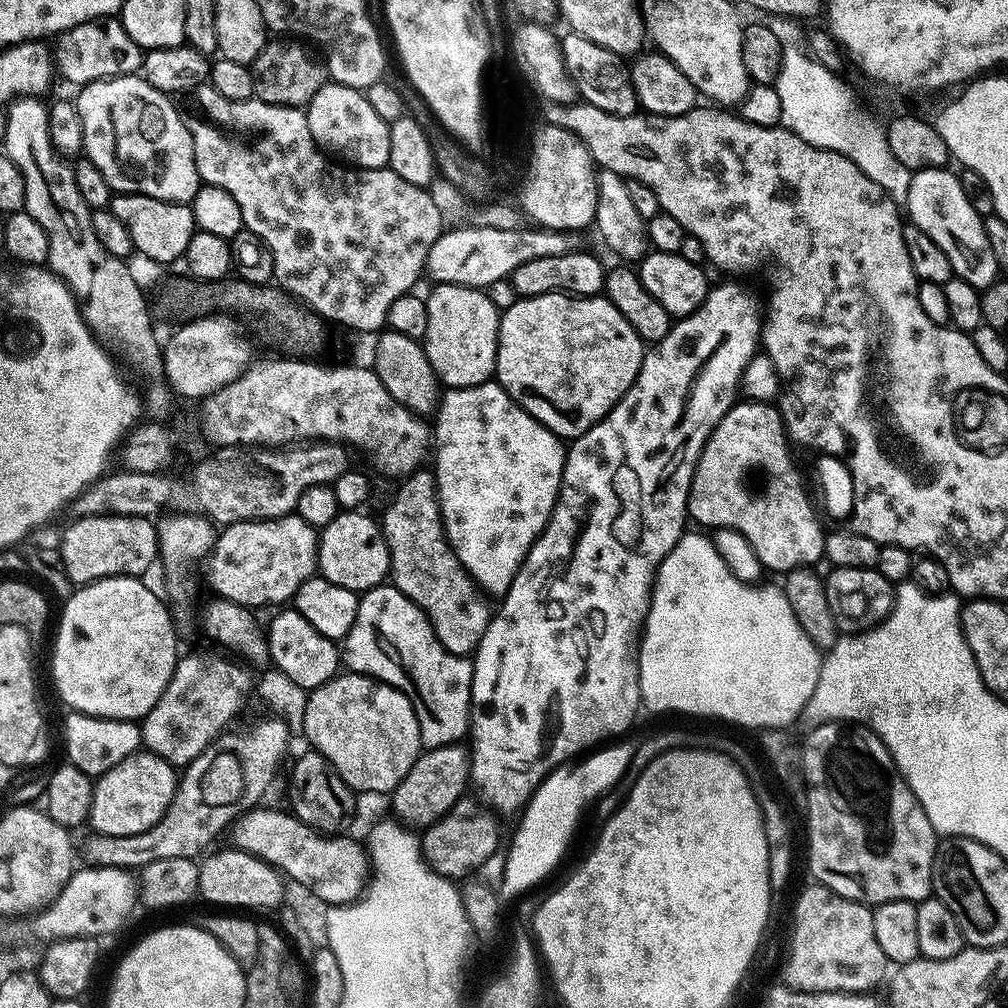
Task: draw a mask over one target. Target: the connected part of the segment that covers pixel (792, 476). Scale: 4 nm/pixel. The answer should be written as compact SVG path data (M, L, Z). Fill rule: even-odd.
M745 399L733 404L704 443L688 495L688 514L693 521L705 524L700 526L708 530L738 530L738 534L742 534L742 538L754 546L754 554L758 554L769 573L787 574L795 568L816 566L816 563L821 563L824 554L826 528L820 525L816 517L816 508L800 481L800 472L792 461L788 444L790 437L784 418L775 403Z

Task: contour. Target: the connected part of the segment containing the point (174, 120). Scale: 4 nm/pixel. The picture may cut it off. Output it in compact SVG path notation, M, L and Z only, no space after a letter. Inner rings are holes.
M140 74L135 76L119 76L109 80L95 80L83 85L79 92L80 96L77 95L75 101L78 114L82 118L83 155L90 162L94 162L94 166L98 166L98 170L102 173L102 178L106 178L106 182L112 187L113 193L133 192L134 194L146 194L150 198L158 198L166 202L174 202L175 204L186 204L196 197L198 190L202 186L202 181L198 174L198 166L194 162L194 142L190 138L190 130L184 125L181 109L176 109L176 104L172 101L175 99L169 93L162 90L154 90L154 86L150 86L150 82L146 82L143 75Z

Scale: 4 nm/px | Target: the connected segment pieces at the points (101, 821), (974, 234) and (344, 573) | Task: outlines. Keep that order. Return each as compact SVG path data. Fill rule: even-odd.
M147 750L130 754L130 758L122 758L114 770L106 770L106 774L95 777L92 809L87 818L91 831L107 836L125 836L150 830L150 826L166 814L174 798L177 779L178 772L173 765Z
M922 168L909 176L912 177L906 180L907 219L932 239L946 258L950 258L952 275L981 290L996 283L1000 267L994 262L994 253L986 239L984 217L974 210L970 198L966 198L959 175L948 168Z
M341 510L325 528L319 529L320 545L316 551L316 567L319 575L326 577L334 586L346 586L346 590L357 594L369 592L371 588L377 588L379 584L389 579L392 563L388 553L388 543L384 540L384 534L379 523L376 524L367 516L364 510Z

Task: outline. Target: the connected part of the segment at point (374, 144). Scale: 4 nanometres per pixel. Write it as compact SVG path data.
M329 82L306 106L308 125L320 151L353 168L387 168L390 158L390 125L370 106L361 89Z

